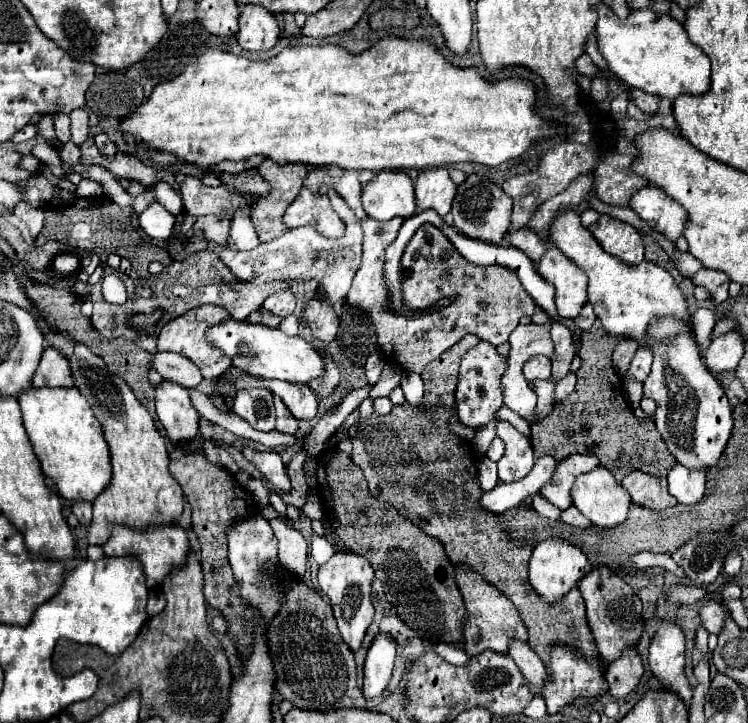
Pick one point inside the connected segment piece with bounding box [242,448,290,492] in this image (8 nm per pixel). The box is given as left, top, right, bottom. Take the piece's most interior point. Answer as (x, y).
(269, 463)

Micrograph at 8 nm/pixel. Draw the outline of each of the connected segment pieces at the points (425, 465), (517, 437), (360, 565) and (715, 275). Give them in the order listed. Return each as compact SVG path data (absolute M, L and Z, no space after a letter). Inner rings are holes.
M474 334L464 336L464 340L454 344L454 348L442 352L442 356L438 356L436 360L432 360L426 366L424 410L414 410L414 408L410 408L410 404L402 404L402 406L396 406L388 416L372 416L372 422L362 424L362 428L358 430L358 436L352 440L352 446L354 446L352 462L362 468L364 476L368 480L370 494L374 494L376 498L380 498L384 502L390 502L394 508L398 508L398 512L406 520L410 520L420 530L424 530L426 534L430 534L432 538L442 542L446 548L446 554L454 566L468 564L470 570L482 574L488 584L496 586L506 598L510 598L510 602L516 606L522 622L528 628L530 648L540 656L540 660L544 664L550 662L550 648L554 644L572 646L578 652L582 652L584 658L596 658L600 654L596 650L596 644L592 640L592 632L586 622L586 612L584 612L586 608L584 608L584 600L582 600L580 592L574 588L558 604L542 604L542 600L538 600L534 596L534 590L530 588L530 582L528 582L528 560L532 554L530 544L520 546L514 540L510 540L506 536L504 522L500 522L496 514L480 508L478 500L484 494L484 490L478 484L478 458L474 454L472 444L464 442L462 438L452 434L448 428L448 420L456 414L454 392L456 392L456 384L458 384L460 362L462 362L464 354L470 348L474 348L478 342L480 340Z
M508 421L496 424L496 434L505 444L504 455L497 462L500 482L514 482L524 478L535 463L530 440Z
M336 554L326 564L322 564L318 570L320 588L330 598L338 630L352 652L356 652L360 648L362 638L374 618L374 606L372 606L372 598L370 598L372 578L374 578L374 570L370 568L368 560L364 560L358 554Z
M702 268L700 272L696 272L696 274L692 276L692 282L694 282L696 286L706 288L706 292L710 294L710 300L712 300L714 304L722 304L722 302L728 298L730 278L728 278L724 272Z

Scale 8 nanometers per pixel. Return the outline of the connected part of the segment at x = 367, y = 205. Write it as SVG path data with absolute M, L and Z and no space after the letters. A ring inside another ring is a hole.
M380 172L376 174L362 190L362 204L370 218L386 222L396 216L410 218L416 214L416 202L414 202L414 184L406 172Z

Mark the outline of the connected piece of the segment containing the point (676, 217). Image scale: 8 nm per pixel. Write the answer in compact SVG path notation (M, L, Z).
M646 186L632 196L630 206L644 222L648 222L656 232L664 234L670 242L684 236L688 214L664 190Z

